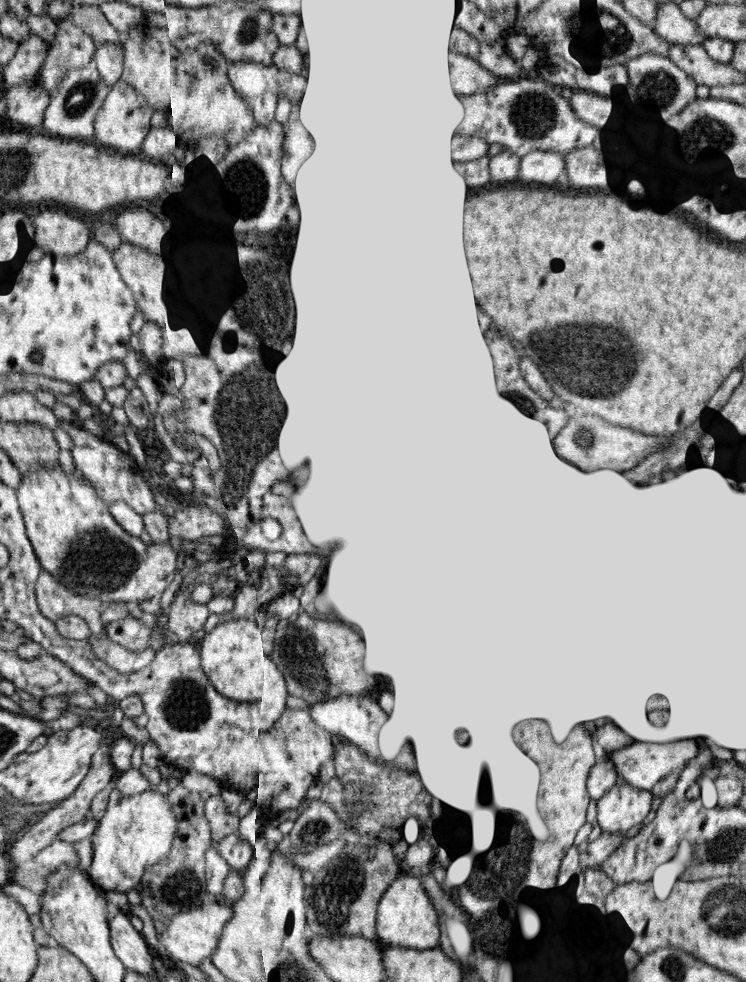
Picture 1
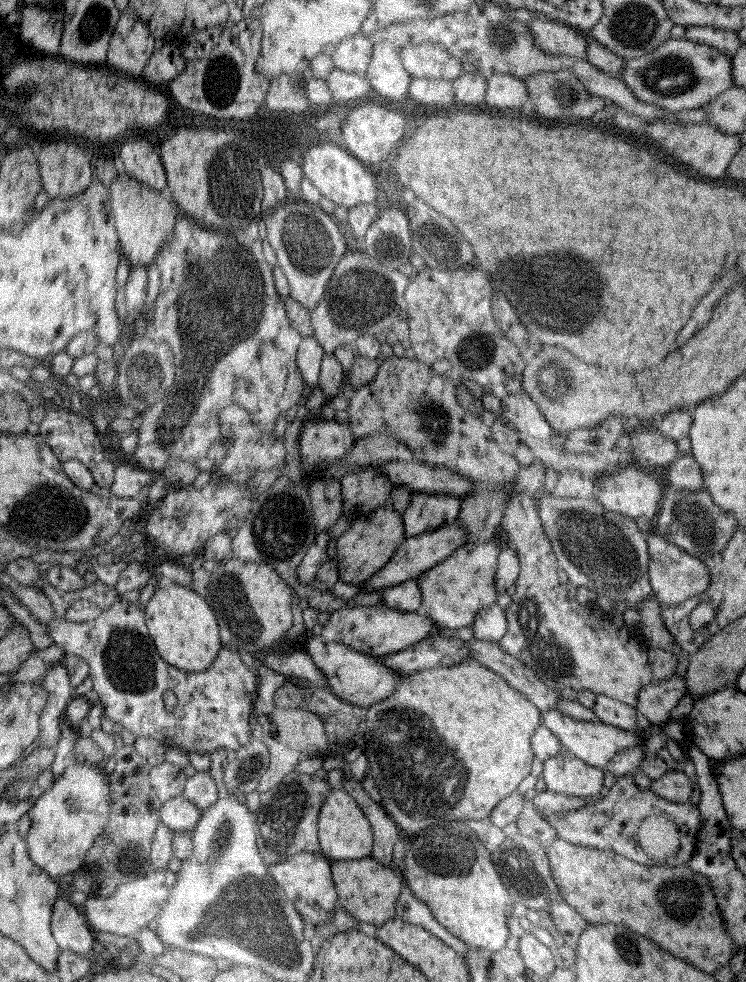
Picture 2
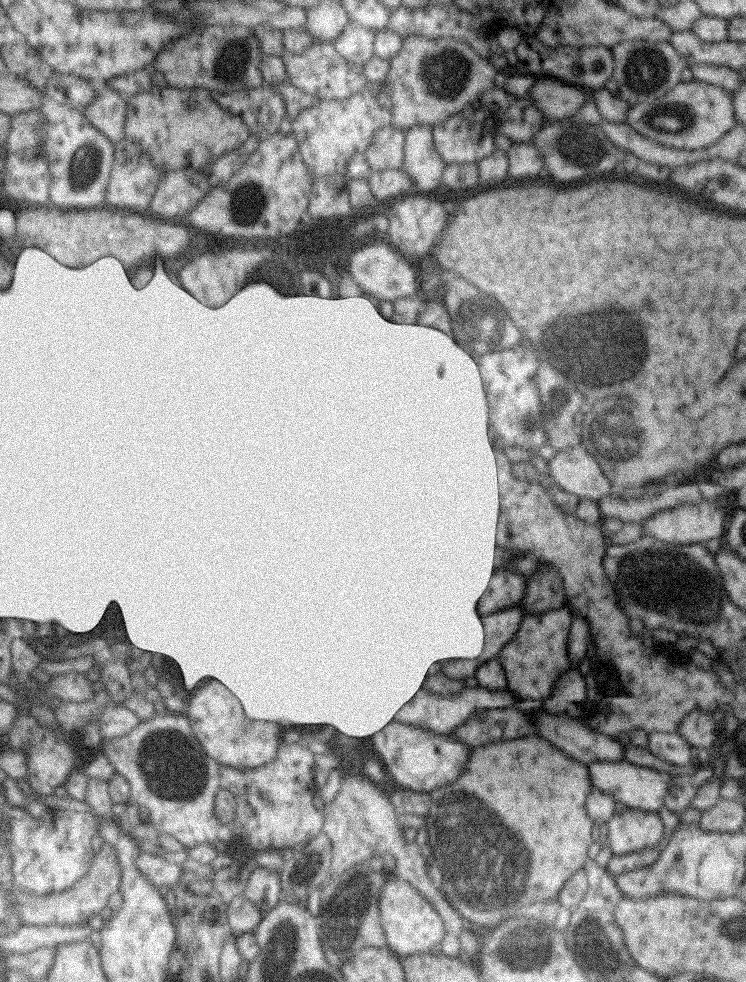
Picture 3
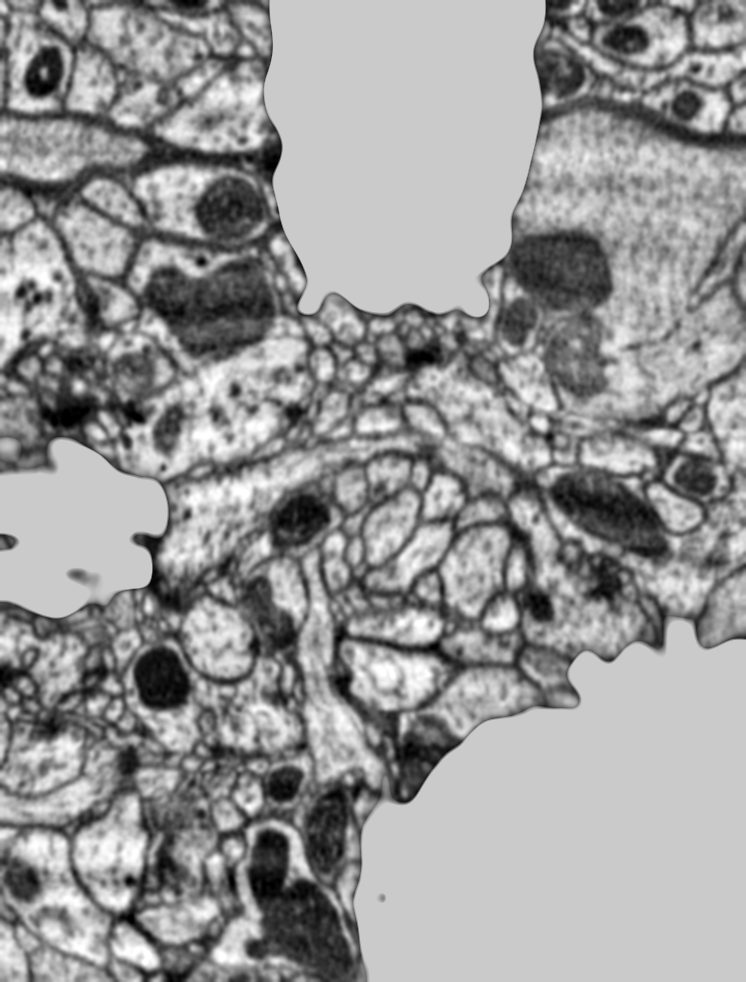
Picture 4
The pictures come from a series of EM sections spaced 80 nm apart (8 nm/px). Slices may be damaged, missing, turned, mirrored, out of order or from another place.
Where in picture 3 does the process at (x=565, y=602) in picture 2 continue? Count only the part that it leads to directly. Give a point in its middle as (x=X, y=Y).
(x=652, y=691)

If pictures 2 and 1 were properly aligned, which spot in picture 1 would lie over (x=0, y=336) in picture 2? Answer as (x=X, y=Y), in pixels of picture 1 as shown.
(x=18, y=361)

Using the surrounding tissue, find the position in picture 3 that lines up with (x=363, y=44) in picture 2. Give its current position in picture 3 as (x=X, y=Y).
(x=399, y=139)

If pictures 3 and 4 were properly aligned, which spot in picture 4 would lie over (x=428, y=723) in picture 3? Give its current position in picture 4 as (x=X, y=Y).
(x=395, y=640)

